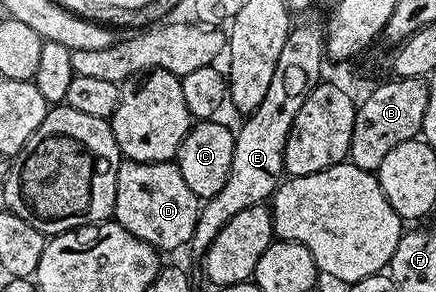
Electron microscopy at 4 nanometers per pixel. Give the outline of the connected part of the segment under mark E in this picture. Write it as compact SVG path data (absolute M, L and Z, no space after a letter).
M305 21L302 25L294 24L287 35L287 43L283 43L283 51L279 55L279 63L275 63L275 72L267 90L267 96L254 113L248 114L245 121L235 133L233 154L231 155L231 171L227 175L227 183L223 183L223 191L208 198L200 206L191 249L197 255L204 254L210 243L247 207L266 204L272 198L277 186L286 176L285 148L287 135L291 135L291 123L295 123L295 115L299 115L299 107L307 99L309 92L322 84L321 68L327 62L325 51L325 31L313 21Z

